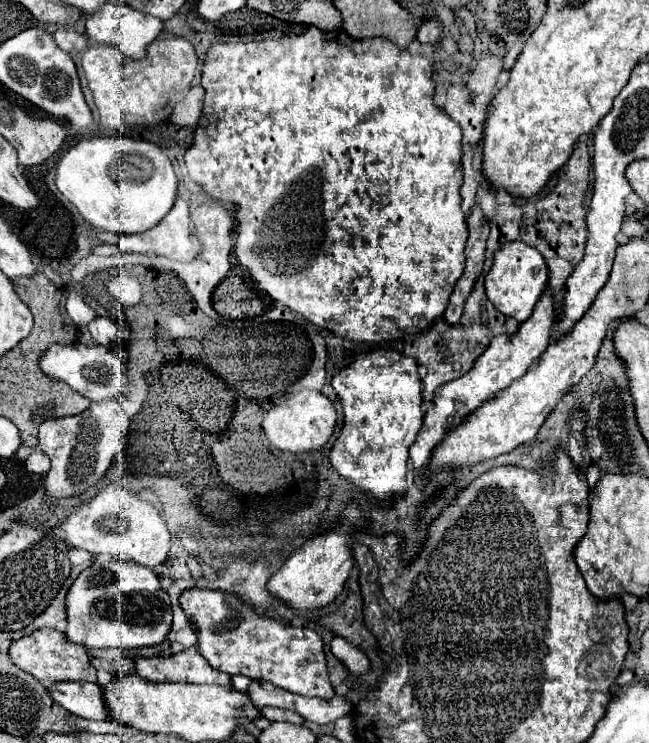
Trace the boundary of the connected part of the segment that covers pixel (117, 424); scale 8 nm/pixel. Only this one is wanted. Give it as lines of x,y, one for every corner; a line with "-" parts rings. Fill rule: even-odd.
121,396
103,400
101,404
91,404
77,416
45,420
39,428
39,446
51,458
51,470
45,478
49,498
59,500
81,496
91,484
95,486
121,450
127,428
129,418
121,408

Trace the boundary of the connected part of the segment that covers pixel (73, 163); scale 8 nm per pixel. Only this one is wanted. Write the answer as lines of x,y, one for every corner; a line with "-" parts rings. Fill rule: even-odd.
129,136
77,142
57,164
55,184
93,228
117,234
153,228
171,210
177,194
177,176
167,154
153,142

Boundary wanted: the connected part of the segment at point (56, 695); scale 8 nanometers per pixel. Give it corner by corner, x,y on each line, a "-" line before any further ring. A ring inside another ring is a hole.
57,682
51,690
53,700
67,712
87,720
109,720
103,688
93,682

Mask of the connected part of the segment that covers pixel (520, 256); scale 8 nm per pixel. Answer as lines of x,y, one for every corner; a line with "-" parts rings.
507,242
505,246
501,246
497,252
495,252
495,260
493,260
493,266
485,278
485,290
487,290
487,298
495,304
495,308
499,312
503,312
505,316
511,316
519,322
525,322
537,300
541,298
541,294
545,292
549,284
549,268
547,268
547,262
545,258
529,244
525,242

